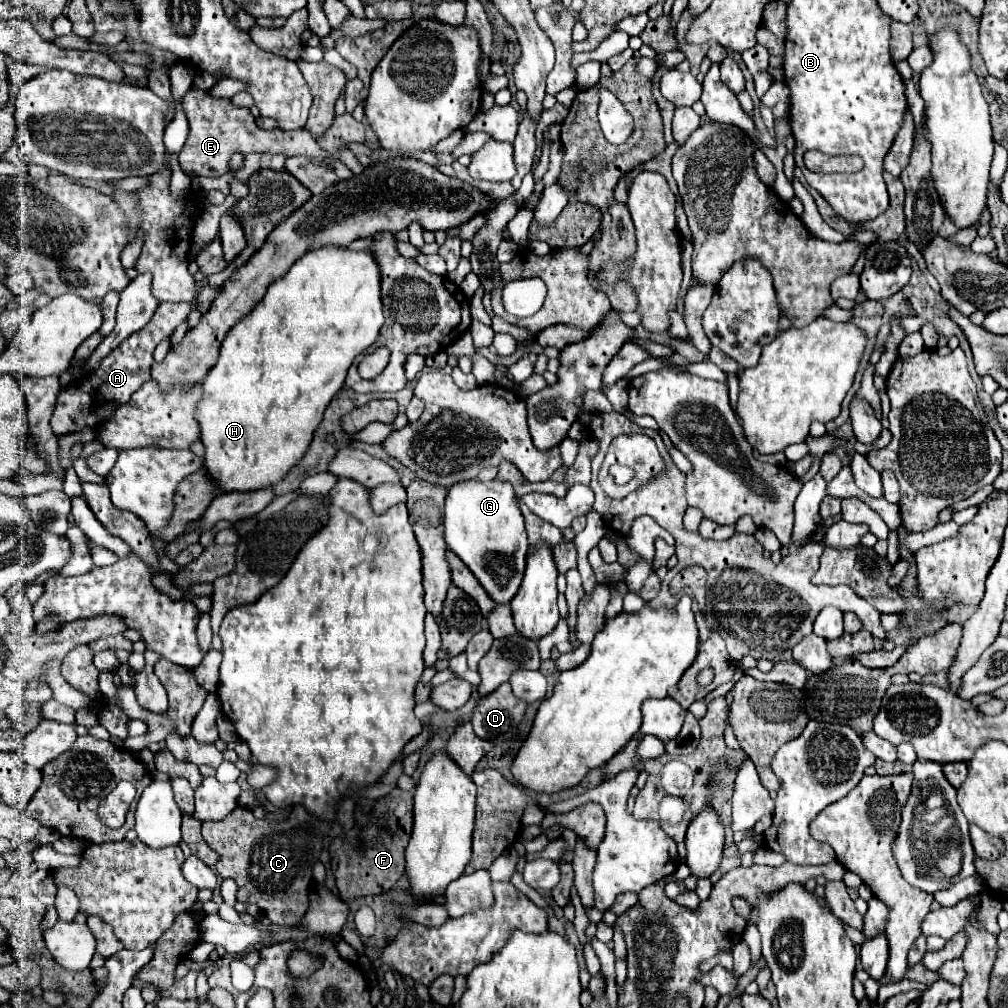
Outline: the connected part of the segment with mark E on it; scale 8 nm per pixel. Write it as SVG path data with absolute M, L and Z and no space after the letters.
M191 89L183 97L183 111L189 121L189 137L181 149L179 163L187 175L209 175L209 177L225 175L225 167L229 165L231 155L235 155L235 153L247 155L253 151L283 153L287 157L307 155L313 159L323 159L329 165L333 165L333 157L319 149L319 145L315 143L315 137L307 129L295 129L295 131L259 129L255 125L253 115L249 113L249 109L233 107L229 103L229 99L215 99L207 91Z

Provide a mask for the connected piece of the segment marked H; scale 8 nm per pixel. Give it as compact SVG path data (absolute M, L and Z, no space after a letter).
M325 245L319 247L319 257L315 259L313 251L317 249L309 249L299 261L295 261L295 265L291 265L291 269L287 271L287 275L283 275L279 281L271 283L263 301L259 301L259 305L255 305L255 309L243 317L225 337L223 345L221 345L221 355L217 359L217 363L211 367L209 375L203 381L203 399L199 401L199 409L195 413L195 419L199 421L201 427L201 441L205 445L205 469L207 473L219 481L217 485L225 491L255 491L255 489L263 489L267 485L277 483L279 479L285 477L285 473L303 457L303 453L307 451L315 429L319 427L323 413L327 409L327 405L331 403L331 399L335 397L335 393L343 387L345 383L345 375L347 369L351 367L353 359L357 355L361 355L365 349L369 349L373 345L373 341L377 341L379 331L383 327L383 303L381 303L381 285L379 285L379 267L375 265L375 255L369 249L361 249L361 251L351 251L347 247L337 247L337 245Z

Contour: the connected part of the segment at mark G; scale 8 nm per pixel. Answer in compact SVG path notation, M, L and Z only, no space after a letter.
M467 479L451 485L445 497L443 525L443 541L471 569L489 597L497 603L511 601L521 585L529 547L513 485L501 479Z

